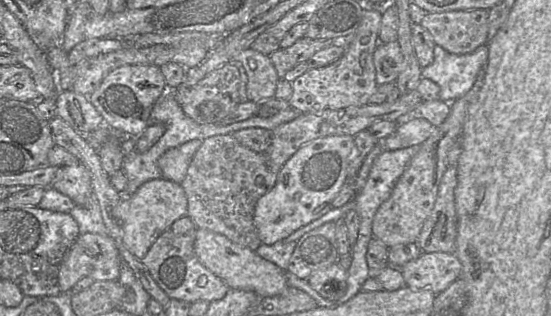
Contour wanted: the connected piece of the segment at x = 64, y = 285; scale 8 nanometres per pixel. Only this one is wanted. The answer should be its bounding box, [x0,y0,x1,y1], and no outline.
[58,233,121,293]

